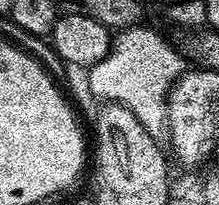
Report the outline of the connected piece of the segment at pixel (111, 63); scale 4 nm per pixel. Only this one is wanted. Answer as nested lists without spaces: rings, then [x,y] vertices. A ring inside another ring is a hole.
[[[123,29],[111,41],[106,58],[87,69],[88,88],[100,102],[121,104],[133,112],[145,129],[158,134],[168,119],[168,96],[173,84],[181,77],[177,72],[140,72],[140,32]]]

